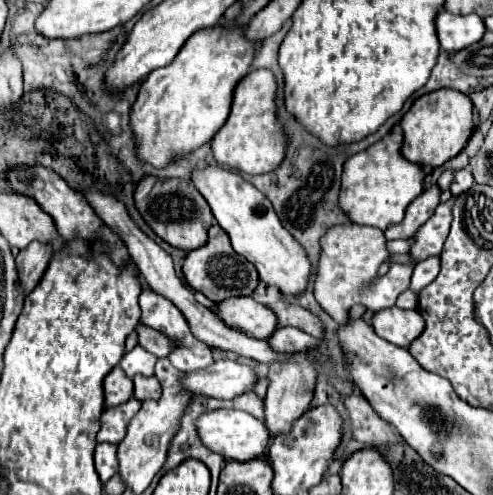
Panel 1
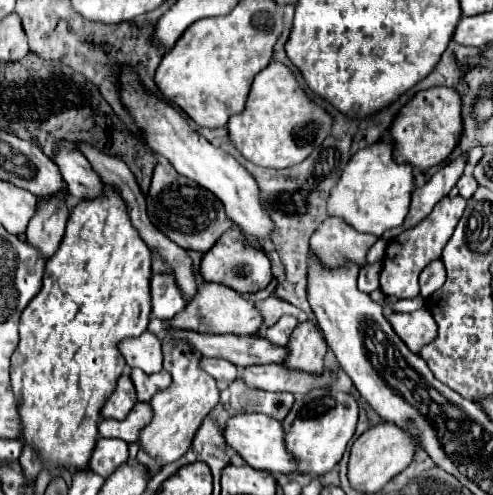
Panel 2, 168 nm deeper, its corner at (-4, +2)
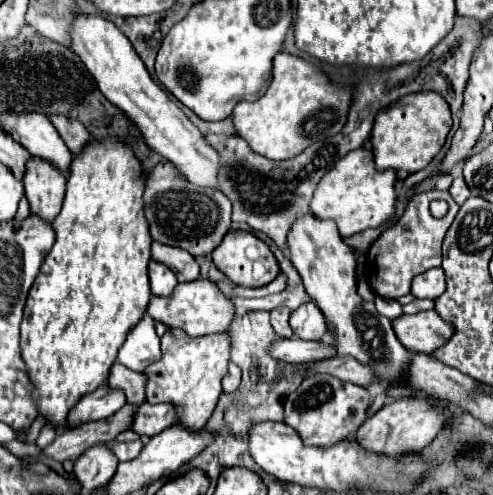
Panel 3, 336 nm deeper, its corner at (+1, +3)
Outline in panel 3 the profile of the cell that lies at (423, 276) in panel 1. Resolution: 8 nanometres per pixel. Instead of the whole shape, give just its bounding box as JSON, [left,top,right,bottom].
[411,268,445,298]

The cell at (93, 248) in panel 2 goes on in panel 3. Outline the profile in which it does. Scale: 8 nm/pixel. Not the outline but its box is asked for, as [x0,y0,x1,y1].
[21,138,151,428]

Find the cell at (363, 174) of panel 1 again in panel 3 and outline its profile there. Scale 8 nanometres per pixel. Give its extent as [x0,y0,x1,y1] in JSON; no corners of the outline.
[311,146,395,238]

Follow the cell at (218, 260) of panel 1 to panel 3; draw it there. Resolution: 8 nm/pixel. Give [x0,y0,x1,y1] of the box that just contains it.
[211,232,279,288]

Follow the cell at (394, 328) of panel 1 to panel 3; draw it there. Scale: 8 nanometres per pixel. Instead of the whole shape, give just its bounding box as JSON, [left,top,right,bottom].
[393,310,453,354]

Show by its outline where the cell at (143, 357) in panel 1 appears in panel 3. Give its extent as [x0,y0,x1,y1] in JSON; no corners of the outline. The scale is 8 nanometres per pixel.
[117,314,161,372]

